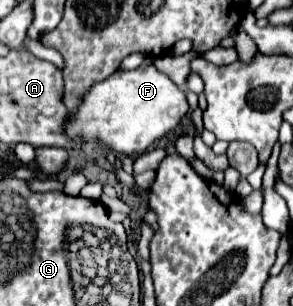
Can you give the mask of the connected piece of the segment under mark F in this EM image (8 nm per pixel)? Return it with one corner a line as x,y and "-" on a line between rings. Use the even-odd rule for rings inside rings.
146,62
146,66
142,64
136,70
116,70
106,80
92,84
90,90
84,94
84,98
80,100
76,112
72,112
68,126
64,126
64,132
70,138
76,138
76,136
82,138
84,140
82,144
96,142
98,146
104,146
122,156
132,156
132,154
144,154
156,142
160,142
170,130
174,130
180,124
186,112
188,112
186,94
166,74
156,70
154,64

